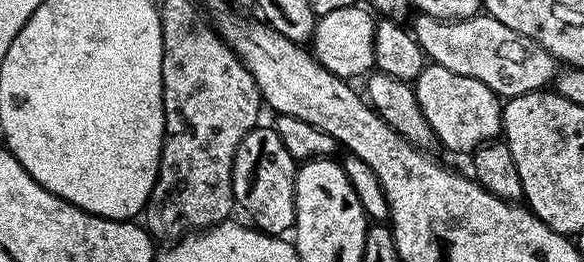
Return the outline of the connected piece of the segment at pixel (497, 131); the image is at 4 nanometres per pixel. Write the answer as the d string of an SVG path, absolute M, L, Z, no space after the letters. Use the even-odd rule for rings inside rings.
M430 62L417 75L415 90L417 92L417 100L419 101L419 109L423 109L423 117L427 117L436 140L439 143L442 142L447 150L473 153L482 144L496 140L502 134L502 100L483 81L479 81L475 77L465 77L459 73L453 73L451 69L443 69L443 65Z

